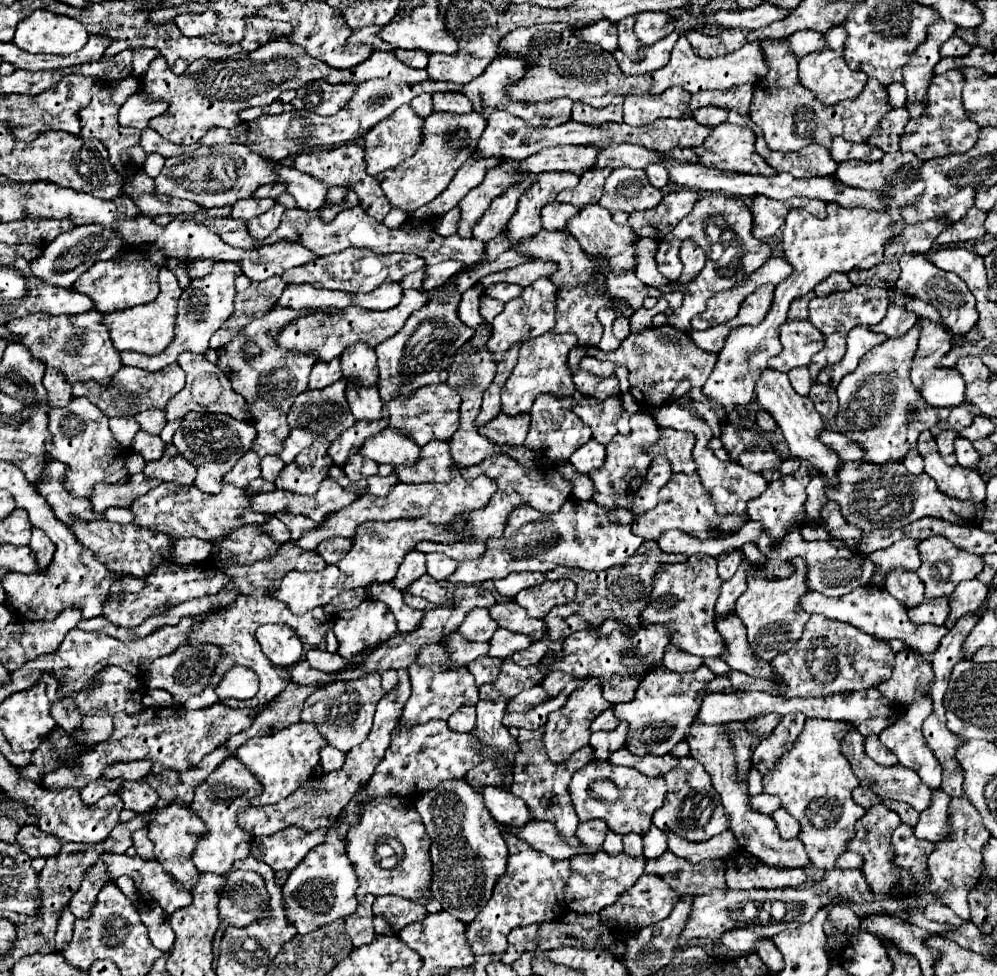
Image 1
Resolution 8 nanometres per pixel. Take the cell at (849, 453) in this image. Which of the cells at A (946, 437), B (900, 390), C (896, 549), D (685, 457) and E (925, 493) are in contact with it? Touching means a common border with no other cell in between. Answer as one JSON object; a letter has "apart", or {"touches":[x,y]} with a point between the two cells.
{"A":"apart","B":{"touches":[853,440]},"C":"apart","D":"apart","E":{"touches":[853,461]}}

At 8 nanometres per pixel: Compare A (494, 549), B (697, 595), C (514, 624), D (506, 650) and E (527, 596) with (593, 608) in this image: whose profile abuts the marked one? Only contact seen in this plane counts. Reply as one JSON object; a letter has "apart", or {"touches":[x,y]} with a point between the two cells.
{"A":{"touches":[595,571]},"B":{"touches":[653,585]},"C":{"touches":[546,632]},"D":{"touches":[521,650]},"E":{"touches":[568,602]}}

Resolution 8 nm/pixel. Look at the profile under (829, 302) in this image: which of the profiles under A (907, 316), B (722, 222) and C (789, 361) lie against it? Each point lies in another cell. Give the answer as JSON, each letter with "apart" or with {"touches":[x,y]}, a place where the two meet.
{"A":{"touches":[883,317]},"B":"apart","C":{"touches":[823,339]}}

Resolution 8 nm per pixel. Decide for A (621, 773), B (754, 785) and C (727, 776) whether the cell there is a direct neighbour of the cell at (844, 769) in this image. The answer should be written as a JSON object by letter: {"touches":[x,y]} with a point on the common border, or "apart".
{"A":"apart","B":{"touches":[762,784]},"C":{"touches":[806,851]}}

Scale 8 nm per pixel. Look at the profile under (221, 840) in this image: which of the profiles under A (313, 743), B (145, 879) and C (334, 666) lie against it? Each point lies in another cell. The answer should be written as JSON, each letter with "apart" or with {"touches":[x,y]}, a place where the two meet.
{"A":{"touches":[254,775]},"B":"apart","C":"apart"}

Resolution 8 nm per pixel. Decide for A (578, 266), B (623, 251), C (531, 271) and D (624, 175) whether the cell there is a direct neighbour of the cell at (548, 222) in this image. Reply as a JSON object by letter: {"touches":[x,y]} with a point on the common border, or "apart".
{"A":{"touches":[554,230]},"B":{"touches":[569,220]},"C":"apart","D":"apart"}

